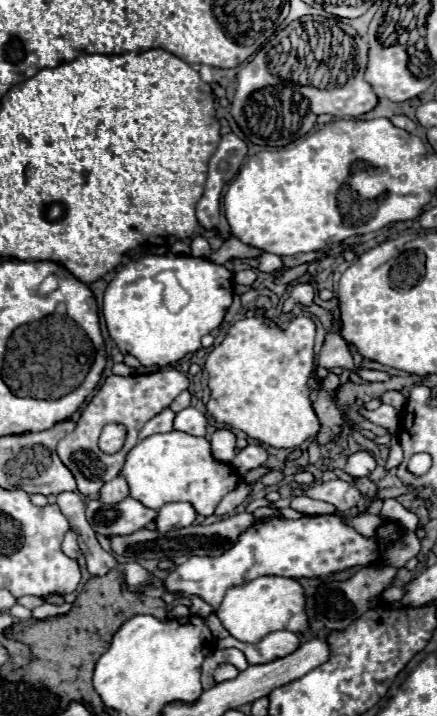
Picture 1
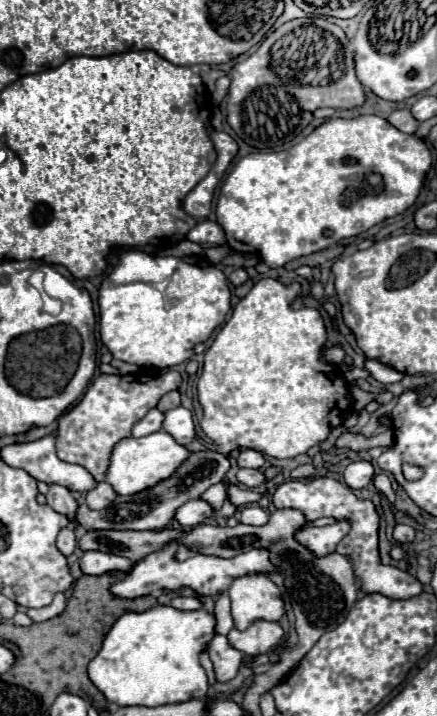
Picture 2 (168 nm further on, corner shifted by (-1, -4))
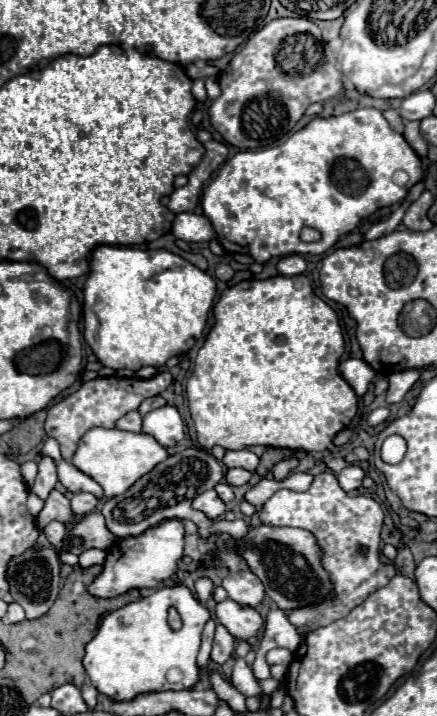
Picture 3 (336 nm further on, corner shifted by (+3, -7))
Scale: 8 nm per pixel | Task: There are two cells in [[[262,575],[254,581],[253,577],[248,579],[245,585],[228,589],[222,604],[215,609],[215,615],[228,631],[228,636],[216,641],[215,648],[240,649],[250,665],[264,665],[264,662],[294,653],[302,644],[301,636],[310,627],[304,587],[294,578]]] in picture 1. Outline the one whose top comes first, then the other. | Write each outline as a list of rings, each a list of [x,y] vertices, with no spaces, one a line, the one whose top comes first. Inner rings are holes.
[[[267,576],[248,579],[242,586],[228,589],[222,604],[215,609],[224,629],[228,634],[243,643],[260,642],[273,631],[287,630],[292,633],[305,635],[310,627],[306,615],[306,597],[304,587],[294,578],[282,576]]]
[[[287,630],[273,631],[261,638],[260,642],[255,643],[243,643],[228,634],[224,639],[216,641],[215,648],[220,650],[229,647],[240,649],[248,660],[248,664],[264,665],[264,662],[276,661],[277,658],[294,653],[302,641],[301,635]]]

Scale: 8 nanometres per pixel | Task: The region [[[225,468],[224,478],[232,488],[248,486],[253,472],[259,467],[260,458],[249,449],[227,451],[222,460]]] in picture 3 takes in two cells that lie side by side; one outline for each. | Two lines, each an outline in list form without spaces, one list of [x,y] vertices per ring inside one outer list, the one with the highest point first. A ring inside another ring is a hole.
[[[249,449],[227,451],[222,460],[225,469],[241,468],[248,472],[255,472],[259,467],[260,458]]]
[[[230,468],[225,469],[224,478],[226,483],[232,486],[232,488],[238,489],[237,486],[243,486],[244,488],[248,486],[253,474],[247,470],[242,470],[241,468]]]

